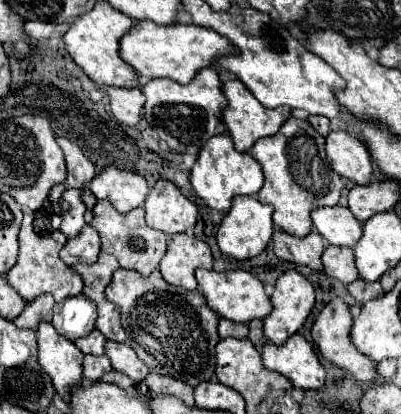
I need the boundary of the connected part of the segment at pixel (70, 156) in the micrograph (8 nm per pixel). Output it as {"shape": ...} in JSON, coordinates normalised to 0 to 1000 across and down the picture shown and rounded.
{"shape":[[[145,331],[145,350],[165,374],[165,403],[170,403],[165,447],[204,452],[209,442],[229,437],[229,428],[239,423],[239,399],[200,365],[200,355],[165,331]]]}

